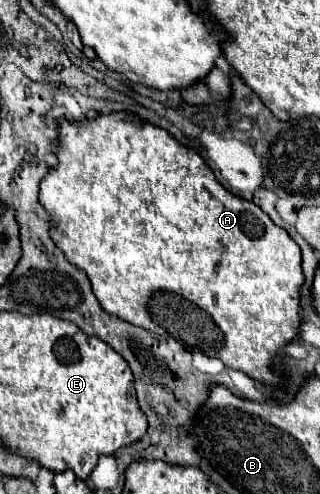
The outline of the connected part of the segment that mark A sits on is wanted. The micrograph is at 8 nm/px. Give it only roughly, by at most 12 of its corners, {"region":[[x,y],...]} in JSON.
{"region":[[130,112],[60,120],[102,308],[282,386],[300,246]]}

